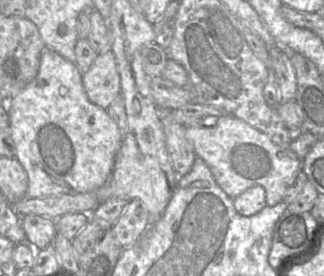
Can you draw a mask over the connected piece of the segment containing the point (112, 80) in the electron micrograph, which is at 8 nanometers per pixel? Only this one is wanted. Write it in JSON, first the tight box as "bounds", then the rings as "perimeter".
{"bounds":[82,50,120,109],"perimeter":[[[111,50],[98,54],[82,82],[89,100],[104,109],[120,95],[120,75]]]}

